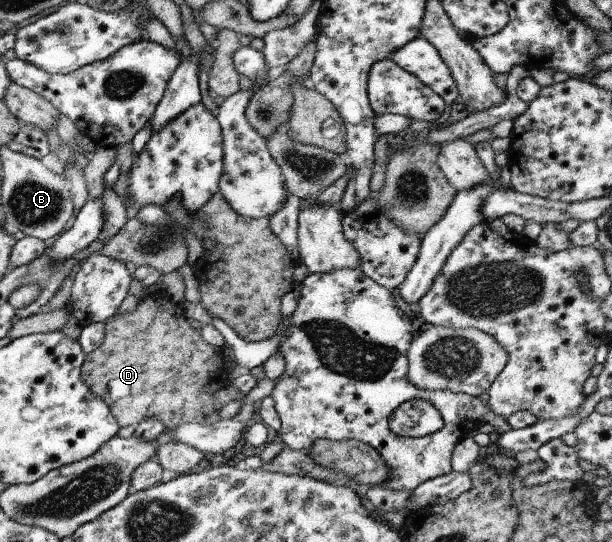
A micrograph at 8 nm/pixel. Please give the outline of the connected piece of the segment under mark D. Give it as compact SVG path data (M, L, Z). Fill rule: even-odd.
M158 292L146 294L146 296L140 299L133 312L129 312L129 314L116 314L108 318L107 322L104 323L103 342L101 342L93 352L85 355L85 360L82 362L79 372L79 374L81 374L81 380L85 382L85 386L87 386L91 392L95 392L97 398L101 398L101 400L105 402L119 428L129 425L134 426L139 424L141 420L145 420L145 418L155 418L155 420L159 420L159 422L163 424L164 430L175 430L178 424L185 421L187 421L187 424L189 424L189 422L207 424L214 423L220 419L219 416L217 416L219 406L217 406L213 394L221 390L221 388L225 388L227 384L226 380L229 374L227 374L224 368L223 355L219 349L208 344L201 338L199 330L192 328L183 314L184 310L182 305L175 304L169 296Z

